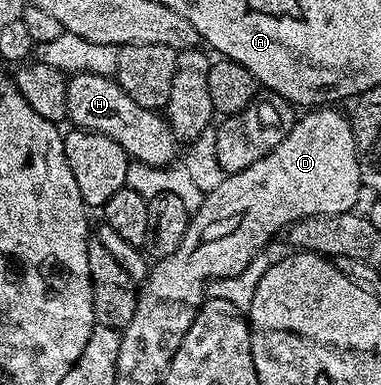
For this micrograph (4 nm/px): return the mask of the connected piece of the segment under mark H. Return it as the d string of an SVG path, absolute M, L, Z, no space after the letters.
M75 73L67 80L66 86L68 87L66 116L73 128L103 133L116 139L116 143L120 143L120 147L124 147L127 157L142 161L145 165L169 165L175 160L174 152L180 148L180 145L174 132L170 130L170 122L161 112L148 107L140 107L140 103L136 103L136 99L132 99L132 95L128 95L128 91L120 88L114 77L105 77L99 73Z

